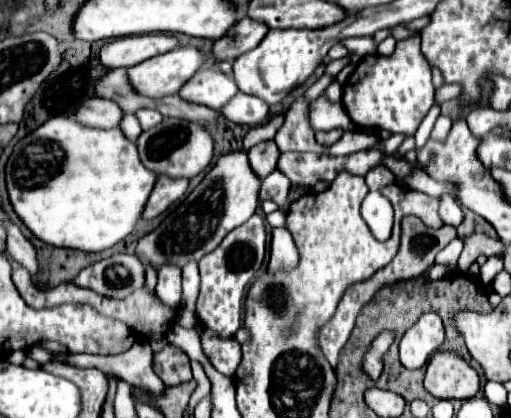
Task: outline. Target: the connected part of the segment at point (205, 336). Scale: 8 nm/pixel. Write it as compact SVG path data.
M196 323L196 331L202 341L202 351L210 359L210 363L222 375L232 377L240 361L240 343L236 341L236 337L220 337L216 331L204 327L202 323Z

